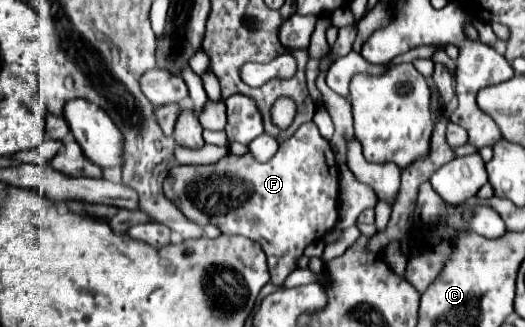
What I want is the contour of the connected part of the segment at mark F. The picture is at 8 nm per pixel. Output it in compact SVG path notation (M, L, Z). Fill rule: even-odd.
M315 123L301 125L293 137L279 145L277 153L267 163L257 163L249 153L243 157L227 155L215 165L179 165L165 179L165 195L193 219L197 225L215 225L225 235L243 235L257 241L267 259L271 271L271 283L283 285L285 277L297 267L295 259L303 255L303 249L321 239L339 221L337 197L339 197L339 171L335 155L327 139L319 137Z

